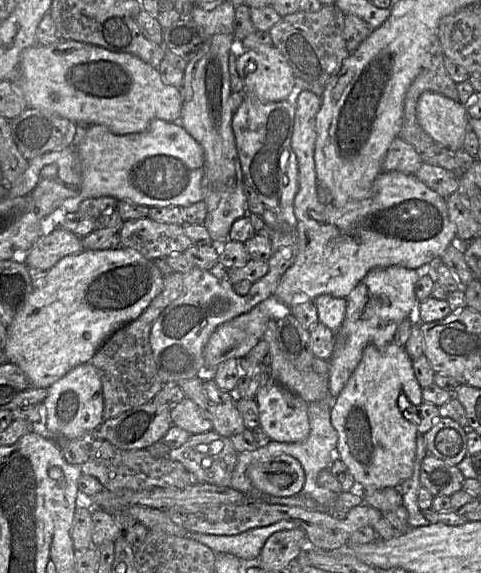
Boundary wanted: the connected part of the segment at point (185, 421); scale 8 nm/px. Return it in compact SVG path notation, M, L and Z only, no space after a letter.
M185 397L172 405L170 410L172 424L193 434L212 431L212 422L207 419L202 410L190 399Z

